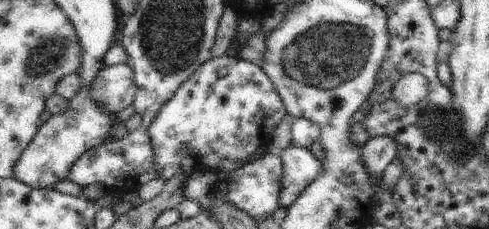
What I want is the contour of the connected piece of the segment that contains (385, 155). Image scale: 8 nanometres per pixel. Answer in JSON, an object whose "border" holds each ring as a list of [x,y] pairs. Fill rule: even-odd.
{"border":[[[377,136],[363,146],[363,163],[374,177],[382,177],[386,167],[397,157],[397,140],[393,136]]]}

